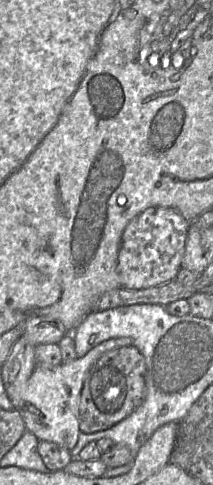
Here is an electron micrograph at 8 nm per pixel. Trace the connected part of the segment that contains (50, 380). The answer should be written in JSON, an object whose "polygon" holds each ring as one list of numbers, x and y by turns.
{"polygon":[[112,338,99,343,84,356,77,357,70,362,62,362,52,368,37,365,27,382,23,405,19,409,26,430,34,434,40,441,53,442,71,451,80,434,78,408,87,372,104,353,130,345,133,345,131,338]]}

